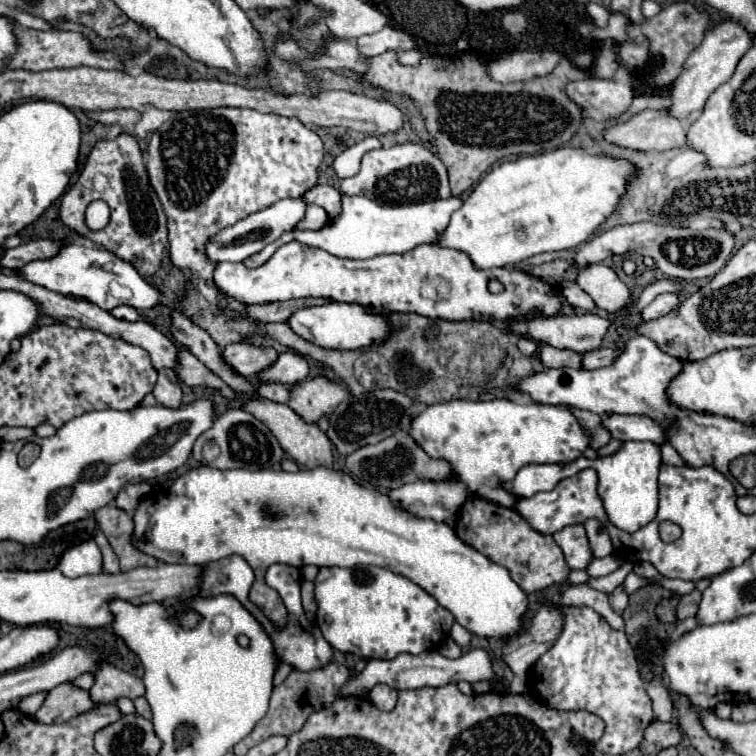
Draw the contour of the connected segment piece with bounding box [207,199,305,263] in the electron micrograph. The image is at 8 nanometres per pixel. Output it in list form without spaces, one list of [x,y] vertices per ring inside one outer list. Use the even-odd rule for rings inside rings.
[[[283,199],[275,203],[275,207],[267,207],[267,211],[259,211],[255,215],[249,215],[247,219],[241,219],[239,223],[219,231],[209,245],[207,245],[207,255],[209,259],[221,263],[221,261],[231,261],[231,263],[243,263],[247,257],[259,253],[265,245],[273,243],[279,239],[283,233],[293,231],[299,221],[305,219],[305,203],[303,199]]]

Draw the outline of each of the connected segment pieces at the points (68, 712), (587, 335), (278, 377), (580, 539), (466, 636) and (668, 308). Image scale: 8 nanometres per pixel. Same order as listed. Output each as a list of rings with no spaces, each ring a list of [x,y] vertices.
[[[63,683],[47,693],[45,703],[39,707],[33,719],[39,723],[65,723],[75,715],[89,711],[91,707],[95,707],[95,703],[87,691]]]
[[[587,313],[587,315],[555,315],[555,317],[529,317],[529,319],[519,319],[515,321],[515,325],[511,327],[513,333],[521,333],[521,335],[527,335],[527,337],[533,337],[535,341],[543,341],[543,343],[549,343],[557,349],[571,349],[579,355],[585,355],[589,351],[595,351],[601,347],[603,343],[603,337],[605,337],[605,331],[609,327],[609,321],[599,317],[599,315],[593,315],[593,313]]]
[[[295,351],[281,353],[275,365],[261,375],[261,381],[279,381],[283,385],[293,385],[297,381],[303,381],[309,373],[309,365],[303,355]]]
[[[571,525],[555,533],[555,543],[563,549],[569,569],[587,569],[593,561],[593,549],[589,545],[583,525]]]
[[[455,623],[453,629],[451,629],[451,639],[453,639],[459,647],[469,647],[469,643],[471,643],[471,633],[469,633],[467,629],[463,629],[463,627],[459,627],[459,623]]]
[[[663,293],[659,295],[651,305],[647,305],[643,309],[643,319],[645,321],[653,321],[653,319],[659,319],[659,317],[665,317],[669,315],[671,311],[675,311],[679,307],[679,295],[671,295],[671,293]]]

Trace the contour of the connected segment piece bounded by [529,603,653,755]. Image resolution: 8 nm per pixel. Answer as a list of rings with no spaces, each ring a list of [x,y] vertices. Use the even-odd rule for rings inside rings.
[[[561,605],[561,611],[565,613],[565,625],[555,641],[555,645],[531,667],[529,673],[529,693],[535,695],[551,709],[587,709],[595,715],[599,715],[605,721],[605,733],[595,743],[595,749],[599,753],[607,755],[623,755],[633,749],[637,749],[643,741],[643,731],[649,723],[653,723],[653,709],[651,709],[651,697],[647,695],[645,681],[639,673],[639,663],[635,657],[633,647],[629,645],[623,631],[615,631],[609,627],[609,623],[591,611],[589,607],[567,607]]]

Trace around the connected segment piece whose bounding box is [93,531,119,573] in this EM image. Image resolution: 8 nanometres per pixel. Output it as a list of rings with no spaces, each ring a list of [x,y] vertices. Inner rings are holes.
[[[97,531],[93,539],[95,539],[95,543],[99,545],[99,549],[101,549],[101,553],[103,553],[103,569],[105,569],[107,573],[119,573],[119,561],[115,559],[115,553],[111,551],[111,547],[109,547],[105,535],[103,535],[101,531]]]

